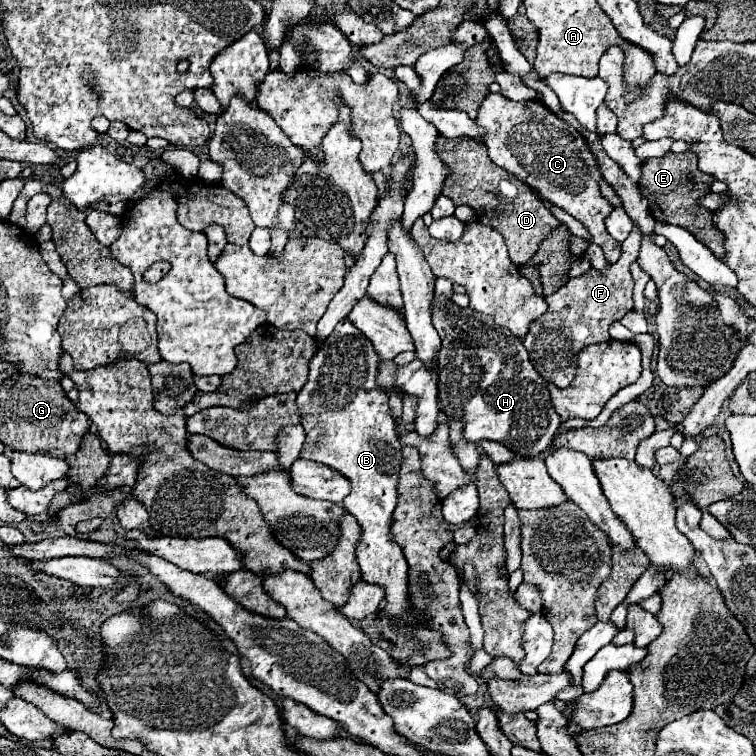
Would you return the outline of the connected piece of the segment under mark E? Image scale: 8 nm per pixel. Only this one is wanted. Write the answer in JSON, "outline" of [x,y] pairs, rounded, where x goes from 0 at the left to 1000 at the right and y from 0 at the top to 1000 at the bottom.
{"outline":[[[903,201],[903,204],[880,204],[874,209],[861,209],[848,217],[848,235],[845,235],[845,251],[848,257],[858,265],[858,275],[866,291],[882,294],[882,296],[896,296],[906,304],[911,304],[927,323],[933,323],[948,341],[954,341],[956,323],[954,323],[954,307],[943,302],[940,278],[933,278],[922,272],[922,262],[938,257],[935,246],[946,235],[927,230],[922,222],[922,206],[917,201]]]}

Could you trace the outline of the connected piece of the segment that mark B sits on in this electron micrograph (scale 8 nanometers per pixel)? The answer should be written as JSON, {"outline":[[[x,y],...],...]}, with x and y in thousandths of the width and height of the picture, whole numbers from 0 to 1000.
{"outline":[[[456,421],[446,429],[443,439],[430,450],[430,455],[417,466],[409,481],[406,508],[393,521],[393,537],[398,548],[398,563],[403,566],[403,587],[398,593],[398,606],[422,611],[440,619],[464,638],[464,653],[454,661],[454,672],[472,685],[478,696],[478,712],[472,717],[472,743],[478,751],[478,765],[488,772],[499,772],[509,780],[507,810],[515,815],[515,825],[522,833],[549,833],[557,828],[557,820],[546,815],[546,802],[541,799],[541,749],[528,725],[528,720],[515,709],[517,680],[525,659],[525,624],[530,611],[530,587],[522,579],[522,558],[515,548],[515,526],[499,513],[499,481],[501,471],[493,463],[493,455],[478,444],[478,439]]]}

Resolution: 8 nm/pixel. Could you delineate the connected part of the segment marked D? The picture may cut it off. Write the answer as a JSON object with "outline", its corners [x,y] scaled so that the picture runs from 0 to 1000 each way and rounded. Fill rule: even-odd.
{"outline":[[[578,183],[578,204],[594,220],[597,230],[589,238],[586,257],[602,267],[602,272],[618,270],[626,275],[631,291],[663,307],[673,328],[679,349],[692,352],[713,328],[713,323],[745,294],[737,291],[726,275],[687,238],[679,238],[665,222],[657,222],[644,206],[639,188],[620,183]]]}

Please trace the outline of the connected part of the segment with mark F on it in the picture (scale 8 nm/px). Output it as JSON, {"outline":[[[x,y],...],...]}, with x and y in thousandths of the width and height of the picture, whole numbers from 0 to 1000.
{"outline":[[[837,299],[832,315],[821,323],[824,336],[813,349],[806,349],[798,360],[782,352],[774,362],[753,368],[750,376],[721,394],[726,410],[700,429],[700,437],[689,450],[700,466],[702,481],[718,497],[718,503],[731,505],[739,513],[753,511],[763,489],[766,466],[779,455],[803,452],[806,431],[837,410],[837,370],[832,352],[837,344],[843,344],[845,320],[848,307],[843,307],[843,299]]]}

